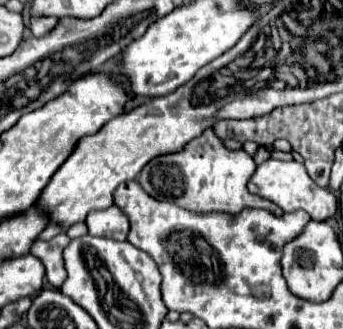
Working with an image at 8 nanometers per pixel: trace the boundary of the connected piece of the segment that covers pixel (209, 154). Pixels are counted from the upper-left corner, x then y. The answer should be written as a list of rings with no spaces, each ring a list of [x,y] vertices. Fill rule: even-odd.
[[[207,128],[197,140],[191,140],[181,152],[167,154],[153,158],[137,176],[137,182],[141,188],[157,198],[171,204],[179,204],[185,210],[191,212],[225,212],[225,214],[237,214],[245,208],[261,208],[267,212],[273,212],[275,216],[281,216],[283,210],[263,200],[247,190],[247,182],[255,172],[255,162],[247,152],[231,152],[223,146],[223,142],[215,136],[213,128]]]

